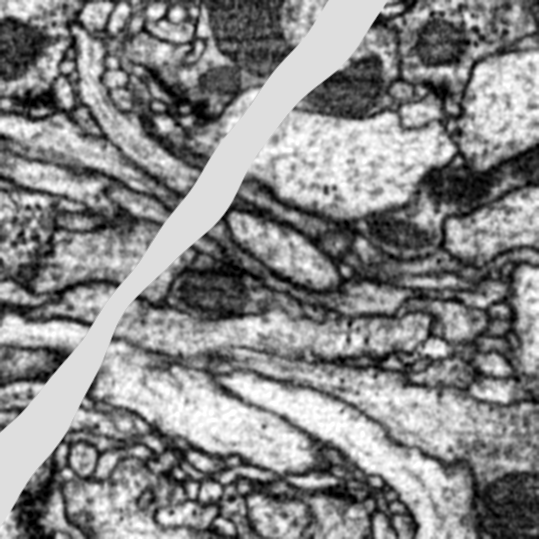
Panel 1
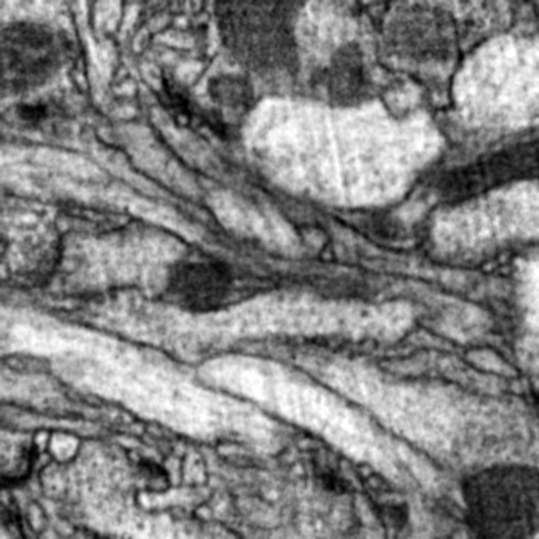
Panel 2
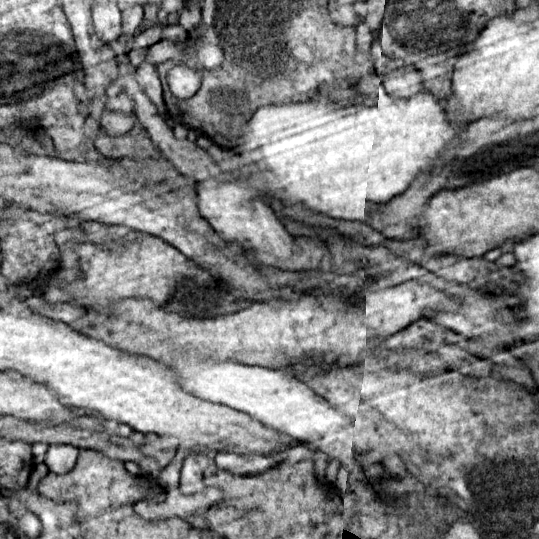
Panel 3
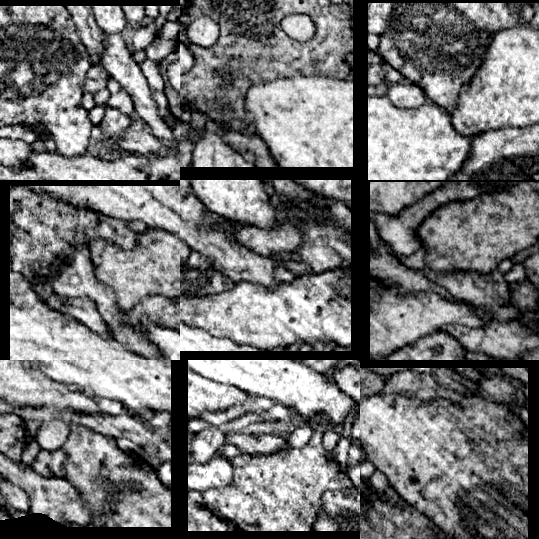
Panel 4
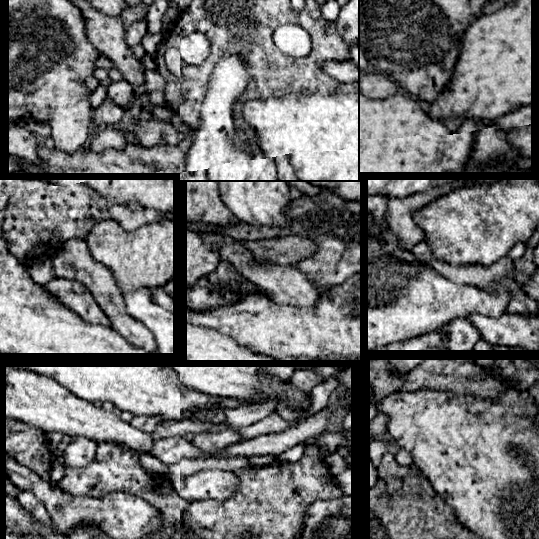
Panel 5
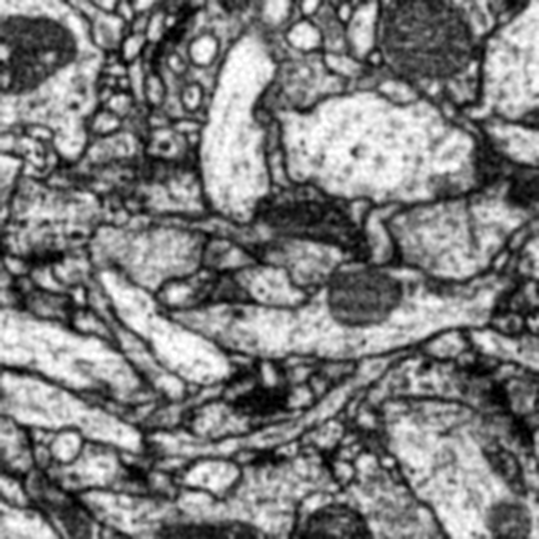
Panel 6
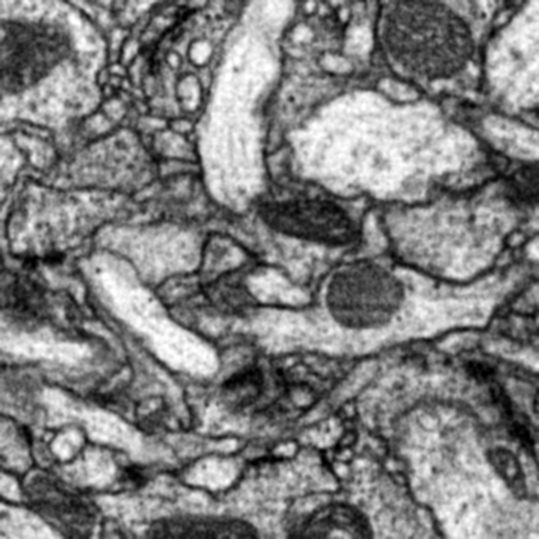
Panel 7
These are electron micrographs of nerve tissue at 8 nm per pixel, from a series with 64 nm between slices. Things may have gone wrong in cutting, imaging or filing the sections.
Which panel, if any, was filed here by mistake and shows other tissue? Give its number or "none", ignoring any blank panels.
none

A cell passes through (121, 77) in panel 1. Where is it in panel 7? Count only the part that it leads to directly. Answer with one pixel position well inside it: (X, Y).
(117, 109)

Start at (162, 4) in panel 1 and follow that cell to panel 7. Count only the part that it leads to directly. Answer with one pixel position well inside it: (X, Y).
(130, 50)

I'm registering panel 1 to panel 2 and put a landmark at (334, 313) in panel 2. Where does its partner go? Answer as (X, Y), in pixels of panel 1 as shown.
(361, 333)

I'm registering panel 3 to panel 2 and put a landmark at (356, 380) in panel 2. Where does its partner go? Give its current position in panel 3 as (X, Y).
(354, 391)

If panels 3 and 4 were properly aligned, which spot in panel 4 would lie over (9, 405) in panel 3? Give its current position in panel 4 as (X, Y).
(1, 382)

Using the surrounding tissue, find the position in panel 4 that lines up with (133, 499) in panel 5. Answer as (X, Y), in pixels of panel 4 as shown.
(107, 481)

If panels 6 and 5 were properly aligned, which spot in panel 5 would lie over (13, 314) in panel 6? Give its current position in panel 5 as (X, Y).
(17, 305)

